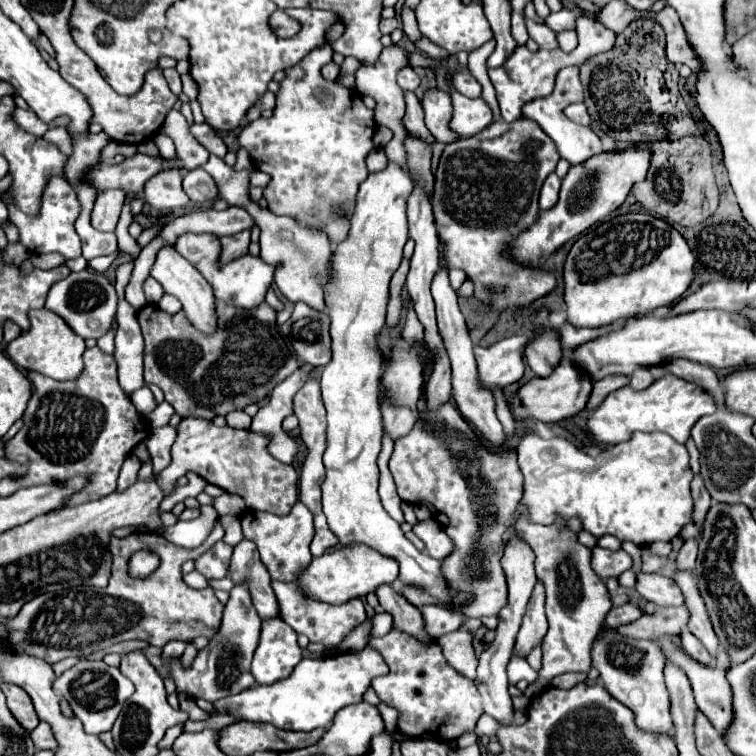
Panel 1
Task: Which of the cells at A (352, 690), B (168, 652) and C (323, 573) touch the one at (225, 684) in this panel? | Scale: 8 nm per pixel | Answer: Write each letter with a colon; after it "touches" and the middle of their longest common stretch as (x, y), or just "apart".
A: touches (234, 693)
B: touches (169, 659)
C: apart

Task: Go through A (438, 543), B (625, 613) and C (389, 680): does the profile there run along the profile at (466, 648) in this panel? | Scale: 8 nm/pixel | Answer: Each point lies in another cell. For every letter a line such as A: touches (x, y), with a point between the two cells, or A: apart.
A: apart
B: apart
C: touches (449, 664)

